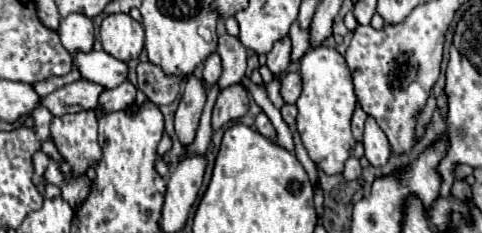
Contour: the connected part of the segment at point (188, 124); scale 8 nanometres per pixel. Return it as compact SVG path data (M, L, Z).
M191 76L191 80L185 82L185 92L175 112L175 134L183 146L189 146L195 140L205 98L203 80L199 76Z

